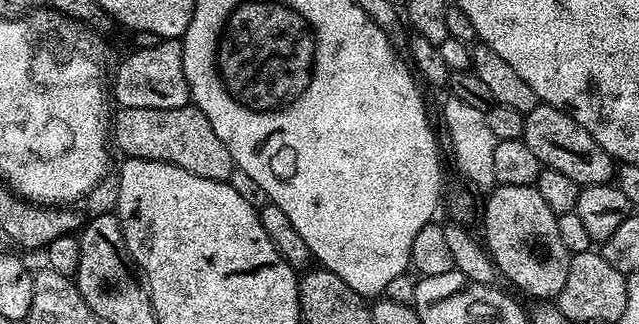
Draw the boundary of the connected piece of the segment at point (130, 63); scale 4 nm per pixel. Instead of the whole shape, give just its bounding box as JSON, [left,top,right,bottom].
[112,39,191,109]

